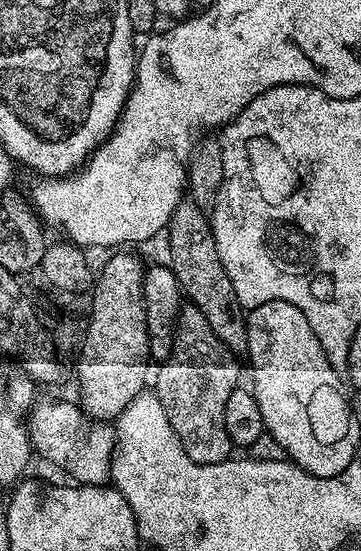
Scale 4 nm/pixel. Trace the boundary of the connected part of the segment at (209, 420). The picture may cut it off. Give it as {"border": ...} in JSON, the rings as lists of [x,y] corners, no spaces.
{"border":[[[190,303],[184,304],[180,308],[175,326],[175,349],[171,358],[158,366],[159,374],[156,377],[154,374],[153,377],[153,392],[159,398],[173,431],[181,439],[185,455],[189,455],[189,459],[193,459],[199,465],[215,465],[232,456],[233,446],[225,431],[225,402],[232,391],[241,385],[239,365],[235,361],[238,361],[236,354],[229,352],[221,343],[221,339],[217,339],[199,308]]]}

